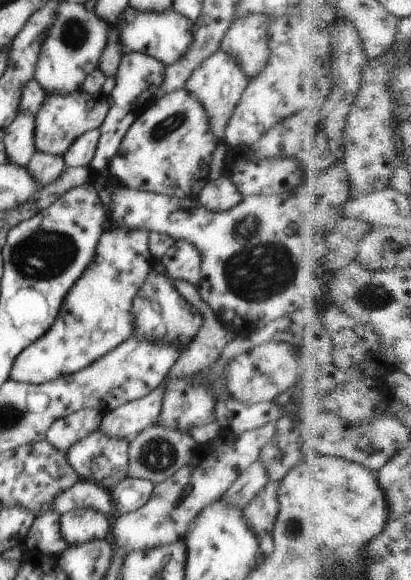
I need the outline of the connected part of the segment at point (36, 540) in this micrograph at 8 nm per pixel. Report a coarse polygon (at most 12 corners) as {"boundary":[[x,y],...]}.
{"boundary":[[61,514],[35,518],[25,538],[29,548],[59,556],[68,547]]}

